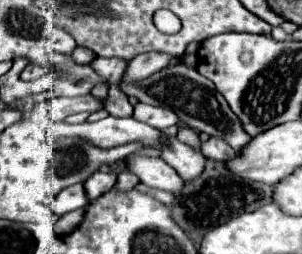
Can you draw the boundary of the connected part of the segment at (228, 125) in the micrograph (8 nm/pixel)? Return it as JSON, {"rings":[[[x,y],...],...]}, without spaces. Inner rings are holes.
{"rings":[[[182,64],[168,66],[156,74],[140,80],[140,82],[118,82],[118,88],[126,96],[136,98],[138,102],[152,104],[152,106],[164,106],[164,108],[174,110],[184,126],[190,126],[198,132],[206,132],[216,138],[224,138],[236,150],[236,154],[240,154],[240,150],[252,140],[252,136],[248,136],[244,132],[238,116],[230,110],[224,96],[196,68],[186,68]]]}

